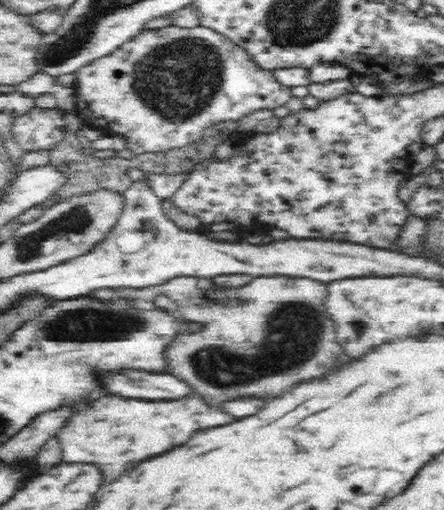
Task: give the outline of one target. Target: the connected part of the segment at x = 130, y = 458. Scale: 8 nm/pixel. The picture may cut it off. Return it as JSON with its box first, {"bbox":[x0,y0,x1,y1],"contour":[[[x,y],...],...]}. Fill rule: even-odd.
{"bbox":[59,393,237,481],"contour":[[[191,393],[175,401],[139,401],[105,397],[95,401],[91,409],[75,415],[67,429],[59,431],[63,443],[63,461],[67,463],[95,463],[105,471],[107,481],[119,479],[125,471],[135,469],[139,461],[171,451],[191,439],[193,433],[209,427],[229,425],[237,421],[221,407],[209,405],[201,395]]]}

